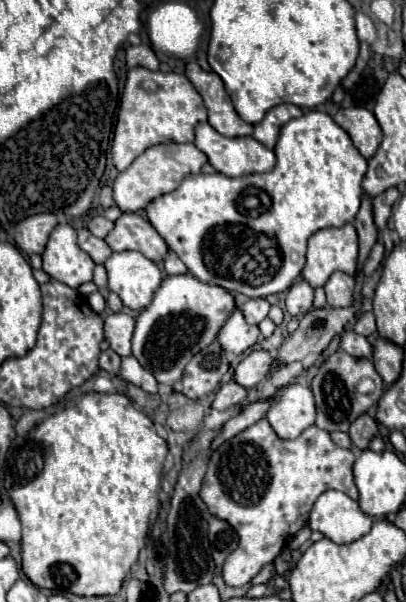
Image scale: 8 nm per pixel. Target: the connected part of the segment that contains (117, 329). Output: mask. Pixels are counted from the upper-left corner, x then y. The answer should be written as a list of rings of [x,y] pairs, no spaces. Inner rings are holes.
[[[110,313],[104,319],[104,333],[110,341],[110,347],[120,357],[132,355],[132,333],[134,333],[134,317],[126,313]]]

